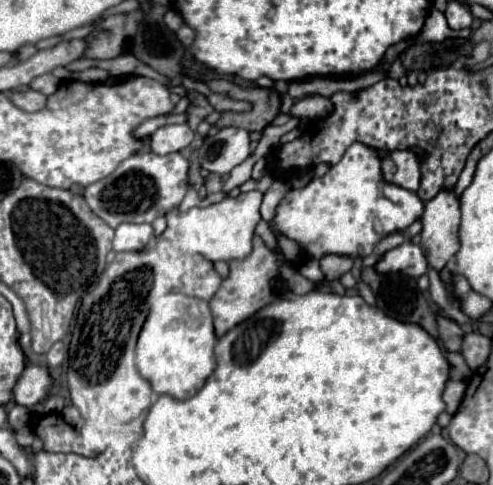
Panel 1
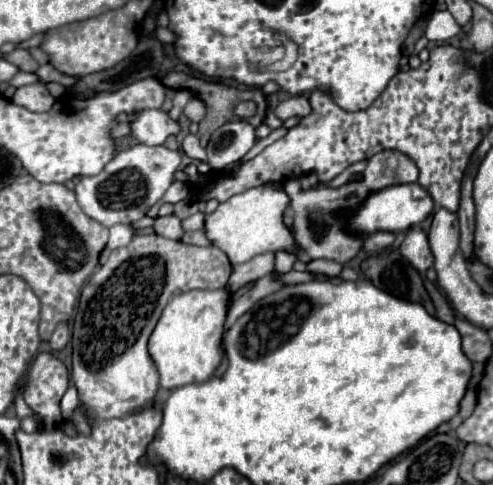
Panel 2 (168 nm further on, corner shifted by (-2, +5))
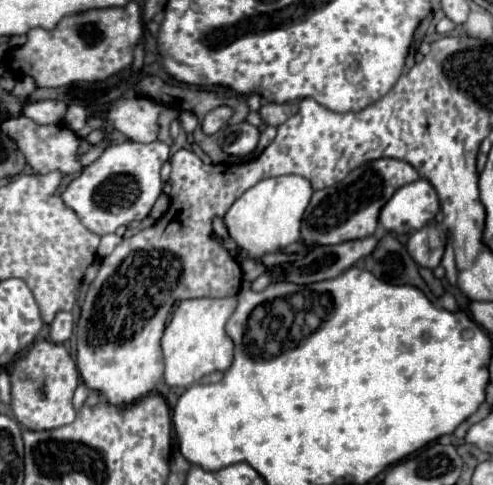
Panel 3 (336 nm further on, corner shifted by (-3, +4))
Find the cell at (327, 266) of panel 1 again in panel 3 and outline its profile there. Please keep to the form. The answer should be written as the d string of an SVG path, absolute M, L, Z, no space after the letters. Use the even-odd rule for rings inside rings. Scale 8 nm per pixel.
M375 159L353 169L339 185L313 193L311 203L305 209L301 239L289 245L285 251L299 253L301 249L309 251L319 245L337 245L337 243L357 241L357 239L365 239L373 235L377 229L381 207L391 199L391 195L399 187L413 183L417 179L419 179L417 171L407 161L401 161L401 159Z

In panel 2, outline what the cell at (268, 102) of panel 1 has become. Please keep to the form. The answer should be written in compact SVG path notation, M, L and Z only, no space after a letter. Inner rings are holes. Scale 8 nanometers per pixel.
M168 72L168 74L164 74L162 78L160 78L160 82L166 86L166 88L186 88L186 90L190 90L198 100L202 100L204 102L204 106L206 106L206 116L204 116L204 120L200 120L200 128L198 128L198 138L200 138L200 144L202 146L206 146L208 144L208 140L210 140L210 136L212 136L212 132L216 130L216 128L220 128L222 124L226 124L226 122L230 122L230 120L234 120L234 106L238 104L238 102L242 102L242 100L252 100L252 102L256 102L256 114L252 116L252 118L248 118L248 122L252 124L252 126L258 126L262 120L264 120L264 112L266 112L266 98L264 98L264 94L258 90L258 88L248 88L248 90L238 90L238 88L232 88L232 86L228 86L228 84L220 84L220 82L206 82L206 80L200 80L200 78L190 78L188 74L182 74L182 72Z

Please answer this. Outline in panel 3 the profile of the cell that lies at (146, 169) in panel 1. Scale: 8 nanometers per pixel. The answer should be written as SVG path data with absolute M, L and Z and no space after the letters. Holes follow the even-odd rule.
M125 141L111 145L101 153L101 157L83 169L71 185L63 191L63 201L79 215L83 225L97 235L115 233L117 227L129 225L135 219L145 219L155 205L163 185L159 171L165 161L169 161L169 145L153 141L149 145Z

